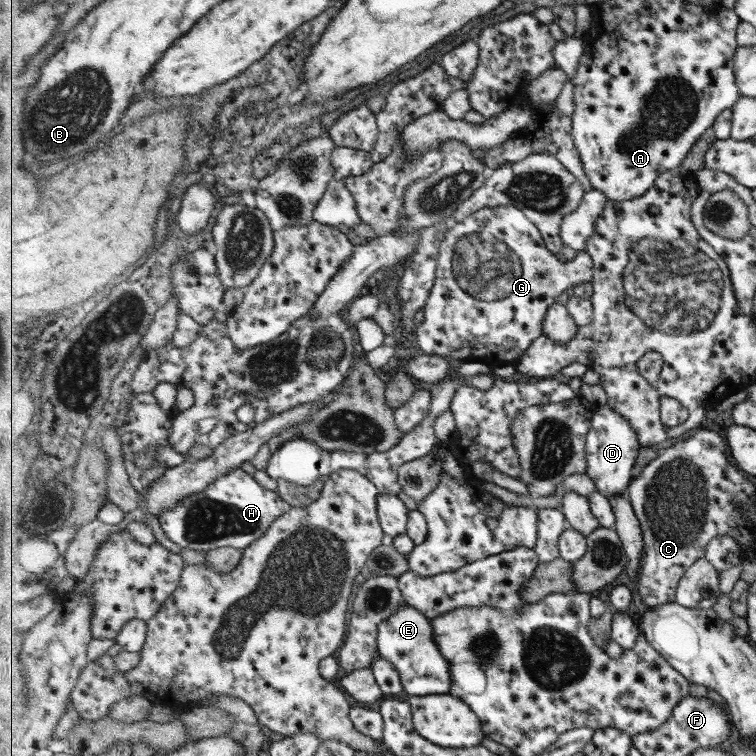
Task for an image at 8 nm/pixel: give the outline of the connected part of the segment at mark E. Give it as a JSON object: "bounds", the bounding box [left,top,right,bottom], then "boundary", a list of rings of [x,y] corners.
{"bounds":[378,602,452,697],"boundary":[[[404,602],[396,613],[378,626],[378,650],[380,656],[391,660],[400,672],[407,697],[442,695],[451,692],[452,672],[449,661],[435,642],[432,619],[424,612]]]}

